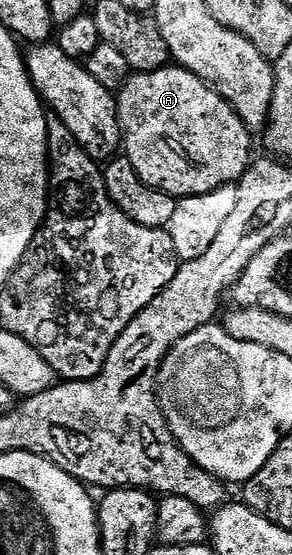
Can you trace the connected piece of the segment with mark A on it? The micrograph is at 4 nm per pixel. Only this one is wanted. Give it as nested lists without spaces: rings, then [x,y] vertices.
[[[169,66],[153,72],[136,72],[119,89],[118,107],[126,139],[126,159],[144,182],[166,194],[183,198],[212,192],[223,184],[236,184],[249,164],[253,163],[253,133],[244,119],[215,87],[190,70]]]

